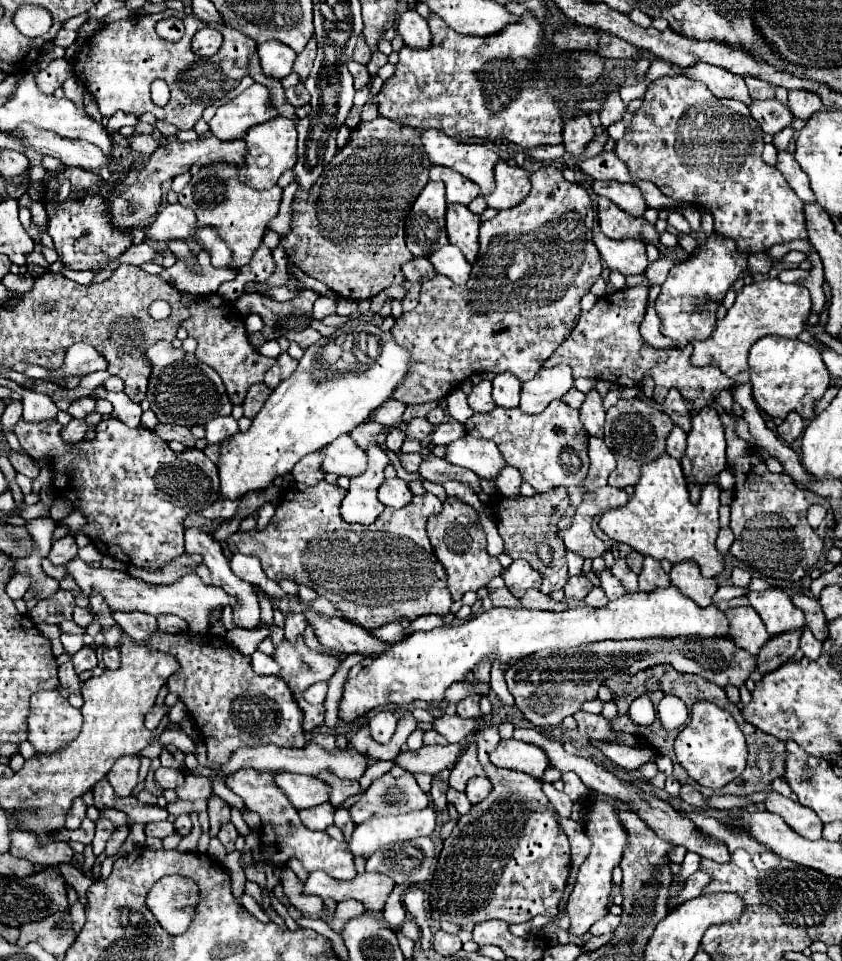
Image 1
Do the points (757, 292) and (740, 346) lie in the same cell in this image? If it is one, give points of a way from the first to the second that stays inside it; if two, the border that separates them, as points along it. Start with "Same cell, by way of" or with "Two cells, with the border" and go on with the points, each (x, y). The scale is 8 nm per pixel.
Same cell, by way of (753, 300)

